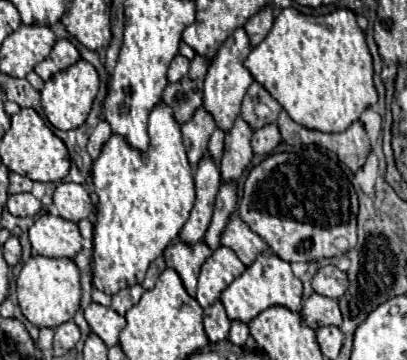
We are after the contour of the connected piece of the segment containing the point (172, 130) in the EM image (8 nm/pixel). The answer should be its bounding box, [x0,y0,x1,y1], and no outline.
[92,104,194,296]

